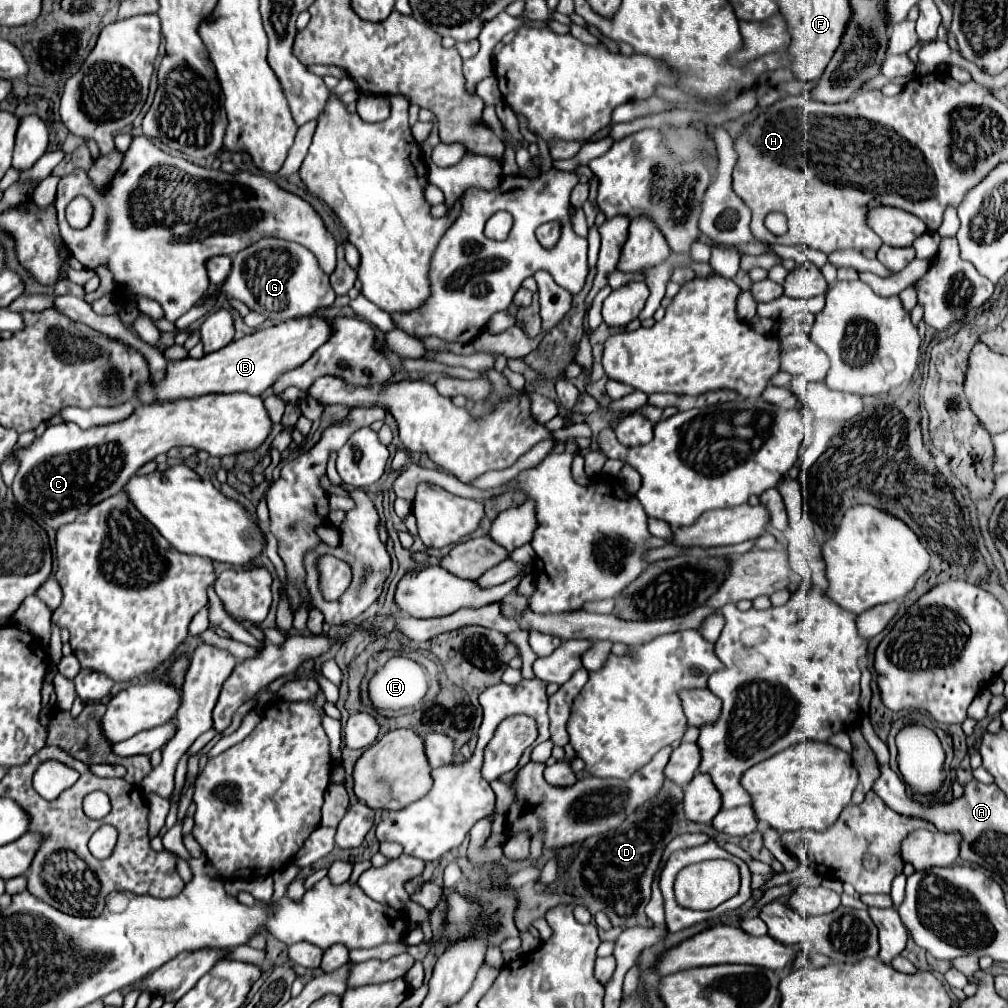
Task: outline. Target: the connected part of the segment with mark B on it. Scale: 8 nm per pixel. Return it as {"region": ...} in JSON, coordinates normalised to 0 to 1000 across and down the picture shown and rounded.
{"region":[[[305,313],[289,318],[281,318],[273,324],[257,326],[251,332],[239,334],[237,338],[229,338],[219,348],[205,350],[199,356],[182,356],[174,360],[166,360],[166,372],[158,382],[142,380],[138,384],[136,396],[140,400],[152,400],[156,396],[180,396],[180,394],[199,394],[207,390],[247,390],[261,392],[283,368],[289,368],[303,360],[314,344],[324,340],[326,332],[330,332],[330,322],[326,316],[316,313]]]}

